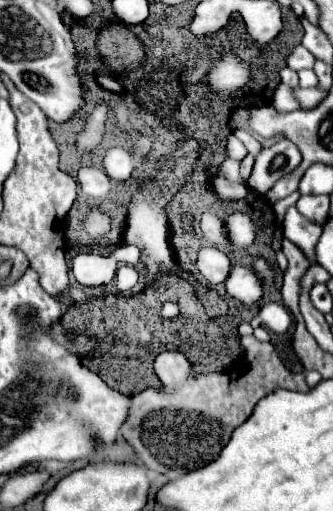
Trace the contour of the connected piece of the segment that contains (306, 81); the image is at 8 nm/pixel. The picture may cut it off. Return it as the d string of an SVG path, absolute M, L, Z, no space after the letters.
M301 69L299 71L299 87L315 87L317 75L313 69Z

